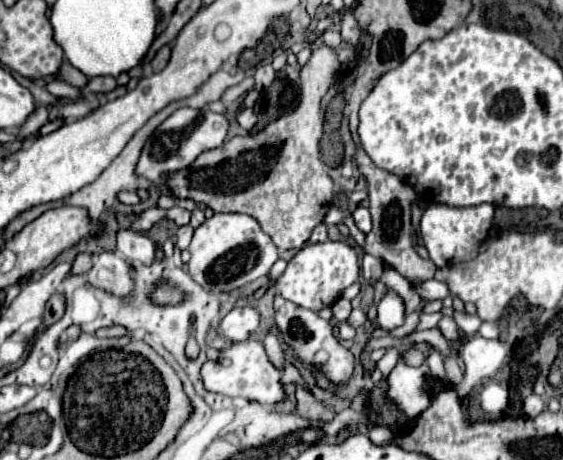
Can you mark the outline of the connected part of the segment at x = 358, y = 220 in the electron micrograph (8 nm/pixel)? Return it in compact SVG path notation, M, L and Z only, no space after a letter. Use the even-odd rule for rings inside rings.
M357 207L353 211L353 219L355 219L355 225L359 227L361 233L369 233L371 231L371 215L369 215L369 209L367 207Z

